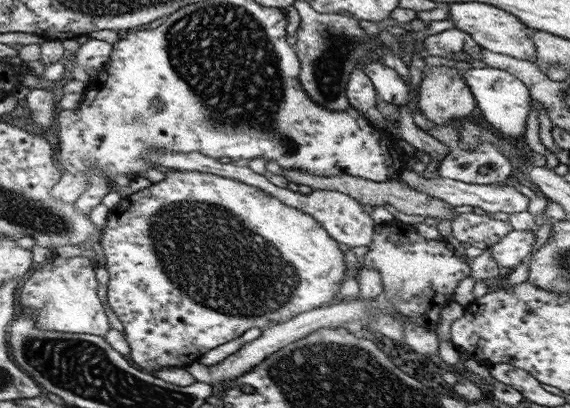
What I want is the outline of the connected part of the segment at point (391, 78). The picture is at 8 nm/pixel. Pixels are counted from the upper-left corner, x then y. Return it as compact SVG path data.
M381 61L364 62L361 70L372 82L378 99L392 104L403 104L408 99L407 83L391 68Z

